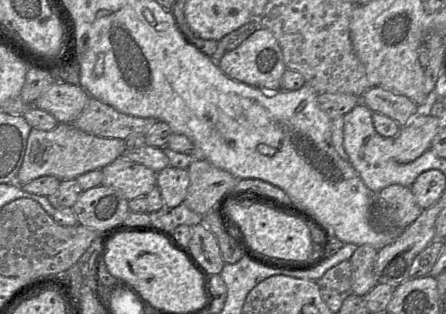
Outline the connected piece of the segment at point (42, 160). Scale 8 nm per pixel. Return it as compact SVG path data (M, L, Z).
M59 123L50 131L32 128L16 182L23 185L42 176L54 176L60 181L76 179L81 174L102 169L112 163L122 156L125 149L125 141L122 139L88 134L73 124Z

